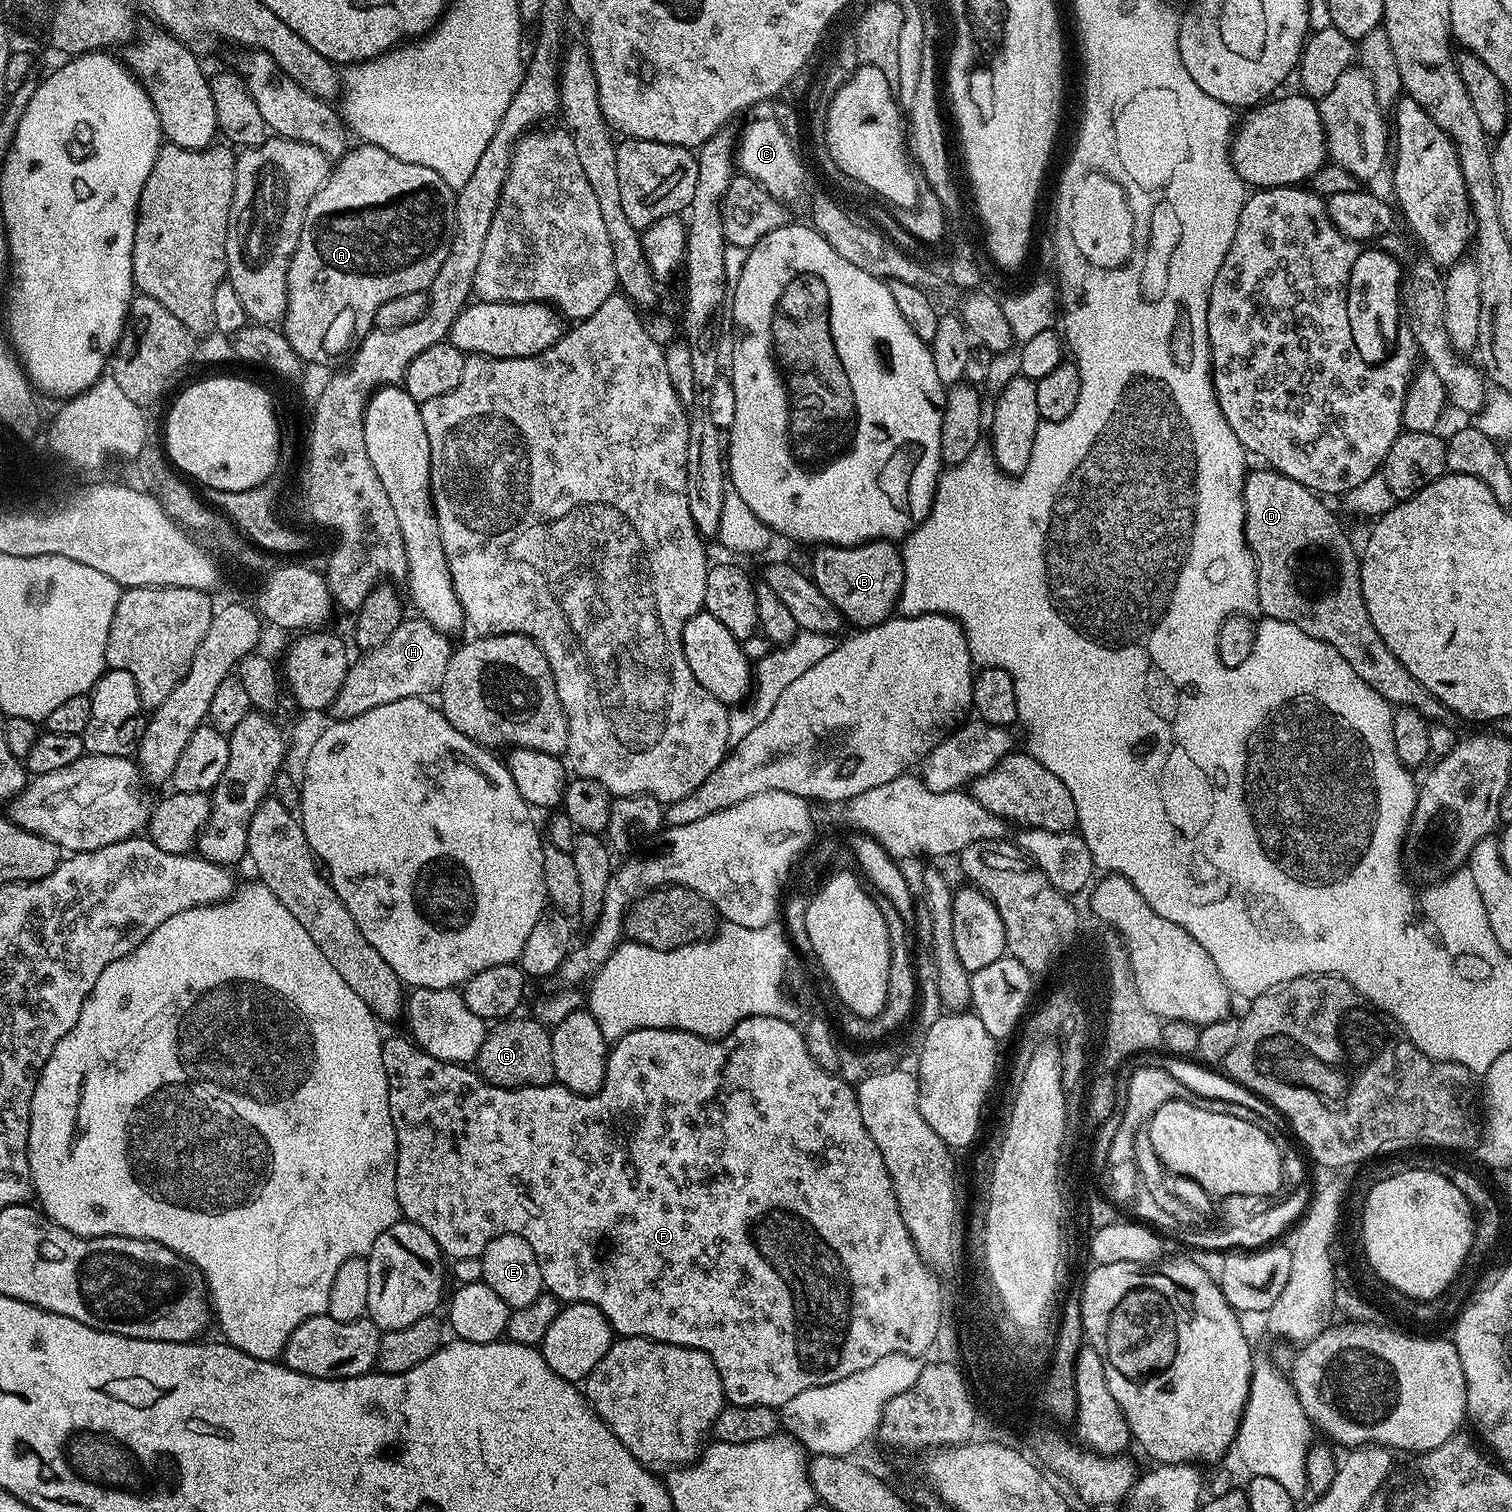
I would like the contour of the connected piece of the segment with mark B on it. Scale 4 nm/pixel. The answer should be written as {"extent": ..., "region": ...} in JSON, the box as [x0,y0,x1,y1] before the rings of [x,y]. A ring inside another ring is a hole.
{"extent":[810,540,904,629],"region":[[[870,540],[867,544],[826,544],[815,549],[810,575],[832,607],[857,629],[873,628],[897,611],[904,581],[904,557],[891,540]]]}

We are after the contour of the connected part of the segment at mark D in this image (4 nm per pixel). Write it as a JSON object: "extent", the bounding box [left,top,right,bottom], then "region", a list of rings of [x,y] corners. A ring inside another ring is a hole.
{"extent":[1244,466,1446,722],"region":[[[1267,466],[1260,467],[1257,472],[1249,471],[1244,477],[1244,537],[1248,543],[1248,548],[1252,552],[1252,557],[1256,559],[1256,567],[1258,569],[1256,581],[1258,582],[1260,612],[1269,620],[1290,622],[1294,626],[1298,626],[1298,630],[1310,634],[1310,638],[1318,638],[1322,642],[1326,642],[1330,646],[1337,648],[1342,654],[1342,658],[1346,658],[1346,662],[1350,662],[1350,666],[1354,666],[1354,674],[1358,674],[1358,678],[1362,678],[1362,682],[1369,684],[1389,704],[1396,708],[1413,708],[1414,710],[1418,710],[1418,714],[1425,716],[1429,722],[1439,721],[1443,717],[1440,715],[1445,715],[1446,712],[1444,705],[1441,704],[1438,698],[1434,698],[1425,690],[1422,682],[1418,682],[1409,674],[1406,666],[1402,666],[1402,662],[1398,662],[1398,658],[1394,658],[1390,646],[1386,646],[1386,642],[1382,642],[1378,630],[1374,630],[1374,622],[1370,622],[1370,614],[1366,610],[1366,602],[1362,594],[1360,556],[1358,555],[1357,545],[1356,548],[1352,545],[1351,538],[1344,533],[1344,528],[1336,521],[1335,514],[1323,504],[1325,501],[1317,493],[1310,491],[1309,488],[1303,488],[1298,482],[1294,482],[1294,478],[1286,478],[1281,472],[1277,472]]]}

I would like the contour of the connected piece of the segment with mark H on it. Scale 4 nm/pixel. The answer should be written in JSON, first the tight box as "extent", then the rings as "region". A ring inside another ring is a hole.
{"extent":[330,618,454,720],"region":[[[419,618],[401,619],[398,630],[394,630],[394,634],[382,646],[365,651],[360,661],[353,663],[348,669],[346,678],[342,682],[342,690],[338,690],[338,698],[334,698],[330,709],[331,715],[334,714],[335,719],[349,720],[351,716],[358,716],[360,713],[370,710],[374,706],[382,706],[386,702],[398,702],[402,698],[410,698],[418,696],[428,698],[439,693],[442,686],[442,678],[445,677],[447,663],[453,654],[454,644],[451,643],[449,637],[438,631],[430,622]]]}

